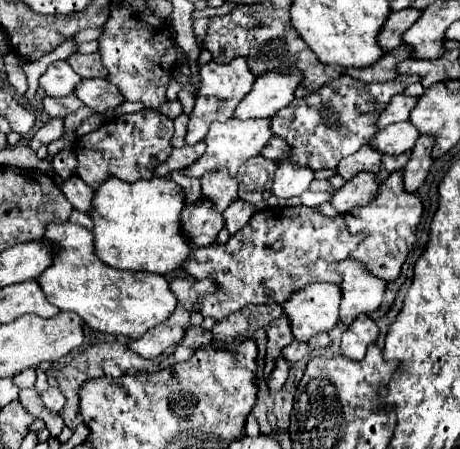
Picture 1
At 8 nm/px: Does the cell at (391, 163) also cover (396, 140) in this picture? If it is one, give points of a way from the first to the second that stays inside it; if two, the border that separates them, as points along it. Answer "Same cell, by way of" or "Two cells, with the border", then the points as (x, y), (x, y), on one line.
Two cells, with the border (383, 155), (400, 155), (406, 154), (406, 152), (411, 153)

